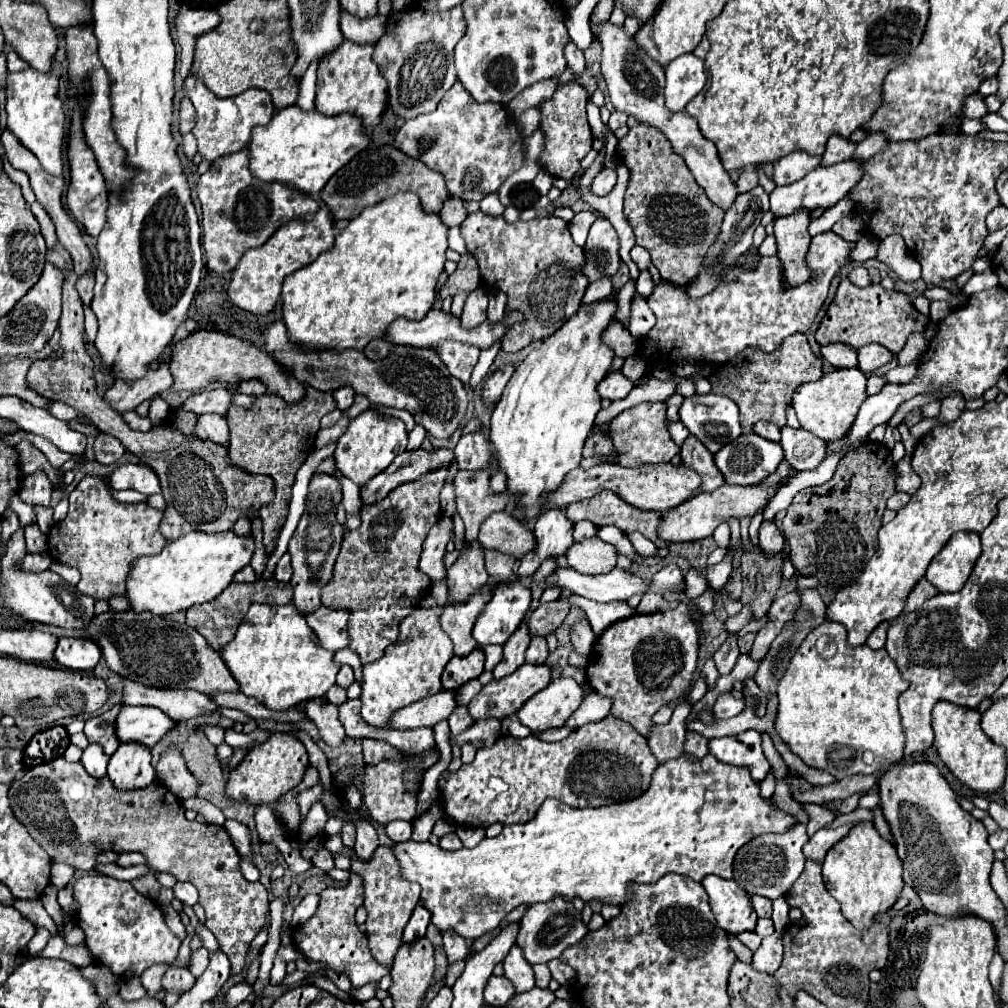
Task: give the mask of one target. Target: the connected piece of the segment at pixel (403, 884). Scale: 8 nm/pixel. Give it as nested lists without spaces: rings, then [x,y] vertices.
[[[331,835],[325,841],[325,847],[335,855],[335,853],[349,853],[351,855],[351,871],[361,873],[363,881],[365,881],[365,909],[367,909],[367,939],[369,939],[369,947],[371,953],[377,961],[381,961],[383,965],[391,965],[393,957],[401,945],[401,929],[407,925],[413,907],[419,901],[419,885],[407,881],[401,875],[401,867],[393,855],[393,851],[389,847],[379,847],[373,855],[371,861],[359,861],[353,853],[353,849],[343,847],[341,837],[339,835]]]

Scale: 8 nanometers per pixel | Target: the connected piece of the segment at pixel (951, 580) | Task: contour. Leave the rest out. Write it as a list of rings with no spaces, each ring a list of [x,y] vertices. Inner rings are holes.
[[[959,531],[949,539],[945,549],[931,561],[925,577],[941,593],[959,591],[967,583],[979,555],[981,555],[979,533]]]

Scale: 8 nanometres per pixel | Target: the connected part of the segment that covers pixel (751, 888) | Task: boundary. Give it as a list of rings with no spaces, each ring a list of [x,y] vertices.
[[[797,823],[791,829],[787,829],[781,835],[759,835],[751,839],[747,845],[743,845],[733,861],[733,879],[737,885],[741,885],[749,895],[761,895],[767,899],[777,899],[785,895],[791,885],[797,881],[797,877],[803,871],[805,855],[801,847],[807,841],[807,825]]]

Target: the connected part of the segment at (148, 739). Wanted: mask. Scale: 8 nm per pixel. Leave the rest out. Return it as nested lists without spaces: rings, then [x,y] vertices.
[[[123,705],[115,717],[115,735],[119,743],[139,743],[153,747],[175,721],[155,707]]]

